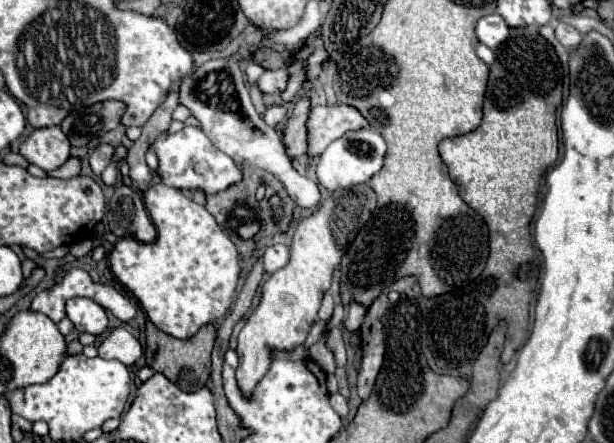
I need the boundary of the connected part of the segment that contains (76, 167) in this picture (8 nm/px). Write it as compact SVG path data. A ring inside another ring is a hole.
M70 157L62 167L58 167L56 171L50 171L48 175L50 177L60 177L60 179L76 177L76 175L80 175L80 161L76 157Z

